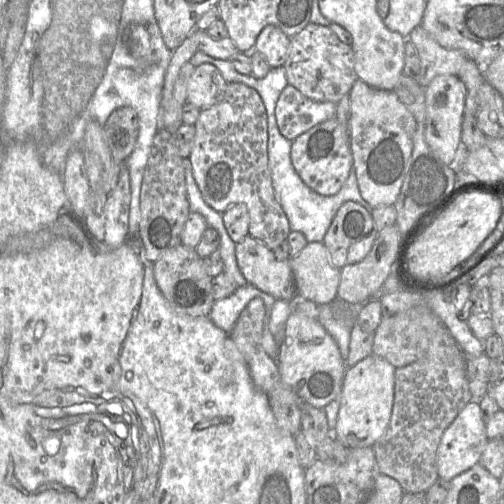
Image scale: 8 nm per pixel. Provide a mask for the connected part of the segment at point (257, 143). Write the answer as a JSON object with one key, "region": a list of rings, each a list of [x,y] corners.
{"region":[[[227,82],[220,99],[211,107],[200,109],[194,124],[195,137],[188,160],[203,200],[223,214],[234,204],[244,204],[249,213],[249,235],[271,250],[279,247],[291,231],[288,218],[278,202],[268,166],[268,128],[265,105],[256,90],[239,82]]]}

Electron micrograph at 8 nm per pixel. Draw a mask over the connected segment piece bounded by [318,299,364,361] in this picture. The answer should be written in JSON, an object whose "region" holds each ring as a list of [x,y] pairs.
{"region":[[[336,299],[321,307],[318,321],[335,340],[345,361],[349,353],[351,328],[357,322],[363,305],[364,303],[350,304]]]}

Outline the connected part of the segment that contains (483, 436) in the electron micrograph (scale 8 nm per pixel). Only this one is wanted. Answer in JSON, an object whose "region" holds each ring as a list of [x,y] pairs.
{"region":[[[470,401],[447,427],[441,437],[436,453],[438,477],[451,480],[471,469],[478,463],[489,440],[480,406]]]}

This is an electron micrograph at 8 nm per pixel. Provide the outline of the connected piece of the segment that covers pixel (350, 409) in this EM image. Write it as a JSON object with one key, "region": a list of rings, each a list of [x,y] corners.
{"region":[[[370,355],[347,367],[339,396],[339,412],[334,431],[335,440],[355,449],[372,447],[386,432],[394,402],[396,368],[387,360]]]}

